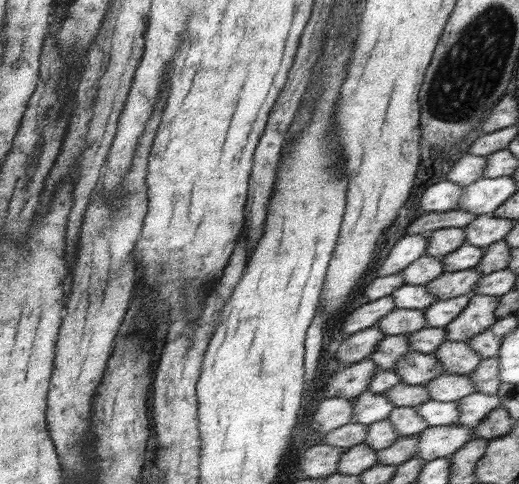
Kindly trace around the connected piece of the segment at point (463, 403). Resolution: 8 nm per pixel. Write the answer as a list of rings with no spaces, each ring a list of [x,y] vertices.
[[[479,393],[461,398],[461,400],[457,401],[457,404],[459,404],[460,416],[455,424],[467,428],[475,428],[475,426],[481,424],[493,410],[502,406],[499,396],[489,396]]]

